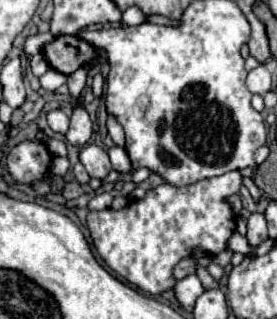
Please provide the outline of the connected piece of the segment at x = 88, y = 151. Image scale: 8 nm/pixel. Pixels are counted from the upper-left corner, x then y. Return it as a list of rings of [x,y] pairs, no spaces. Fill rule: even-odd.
[[[96,144],[82,146],[82,150],[78,154],[78,160],[82,162],[82,166],[90,174],[90,178],[104,180],[108,176],[108,172],[112,170],[112,164],[110,164],[110,158],[108,158],[106,150],[96,146]]]

